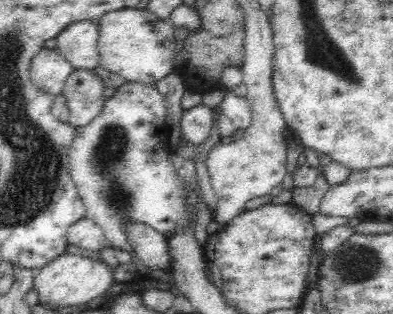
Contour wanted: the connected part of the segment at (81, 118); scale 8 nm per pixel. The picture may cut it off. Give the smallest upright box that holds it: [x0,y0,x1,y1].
[59,67,107,129]

